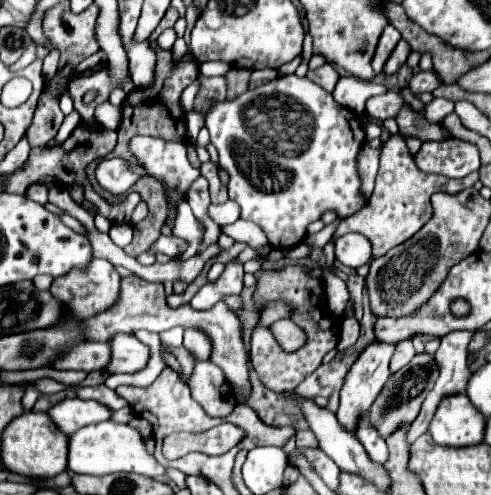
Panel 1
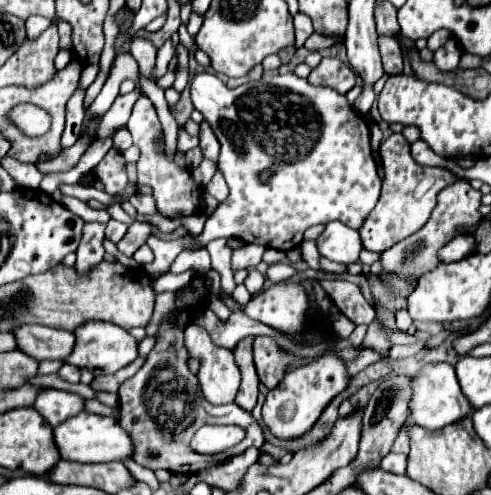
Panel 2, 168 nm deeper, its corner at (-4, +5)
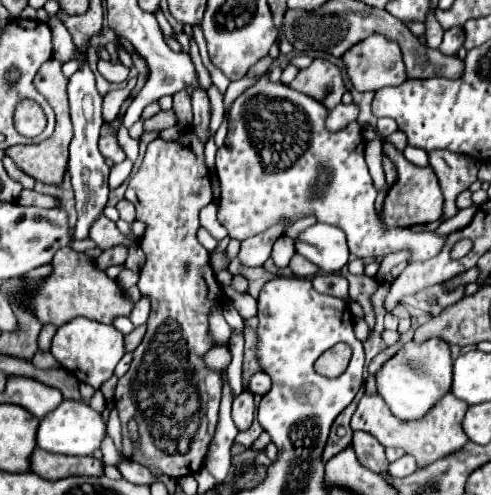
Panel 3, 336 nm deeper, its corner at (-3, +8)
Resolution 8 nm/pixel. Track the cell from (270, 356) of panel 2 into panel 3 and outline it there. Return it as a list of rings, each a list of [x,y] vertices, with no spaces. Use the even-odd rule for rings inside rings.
[[[258,371],[251,376],[247,383],[247,389],[254,394],[266,394],[272,386],[270,376],[264,371]]]

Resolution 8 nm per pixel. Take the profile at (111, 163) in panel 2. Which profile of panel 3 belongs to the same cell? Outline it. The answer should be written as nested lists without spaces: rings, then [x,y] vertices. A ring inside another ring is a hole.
[[[102,128],[102,136],[100,136],[100,152],[106,160],[112,160],[112,164],[120,164],[126,160],[126,154],[122,152],[122,148],[116,142],[116,134],[112,136],[106,128]]]

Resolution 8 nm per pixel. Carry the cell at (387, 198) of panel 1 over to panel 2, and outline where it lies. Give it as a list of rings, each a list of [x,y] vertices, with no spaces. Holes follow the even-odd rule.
[[[393,133],[387,141],[383,141],[379,155],[385,173],[383,189],[381,189],[379,203],[369,213],[369,219],[365,219],[359,233],[365,249],[383,253],[395,243],[399,243],[401,239],[419,231],[429,221],[429,215],[435,207],[437,193],[449,183],[453,183],[457,177],[451,171],[445,171],[441,167],[435,169],[435,167],[423,167],[415,163],[409,151],[409,143],[405,143],[405,137],[401,133]]]

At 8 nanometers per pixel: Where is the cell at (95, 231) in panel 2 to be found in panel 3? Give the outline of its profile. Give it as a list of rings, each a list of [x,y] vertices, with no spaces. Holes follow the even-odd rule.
[[[88,64],[84,68],[80,68],[76,74],[70,76],[70,84],[68,84],[68,98],[70,98],[70,116],[72,116],[72,124],[74,124],[74,138],[70,142],[70,176],[72,176],[72,188],[76,194],[76,212],[78,212],[78,220],[74,226],[74,240],[86,240],[90,234],[92,224],[100,218],[106,200],[108,200],[108,172],[110,166],[106,164],[106,160],[102,158],[100,150],[98,150],[98,138],[100,138],[100,128],[104,124],[102,118],[102,96],[96,90],[96,82],[94,82],[94,74],[88,68]]]

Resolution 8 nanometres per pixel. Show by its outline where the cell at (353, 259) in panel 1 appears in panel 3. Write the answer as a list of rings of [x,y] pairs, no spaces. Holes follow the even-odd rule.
[[[316,222],[314,226],[310,226],[308,230],[304,230],[296,238],[296,252],[300,252],[310,262],[314,262],[322,272],[340,272],[346,266],[348,256],[350,256],[350,252],[348,252],[348,240],[346,240],[344,232],[340,232],[340,228],[336,228],[336,226],[322,224],[322,222]]]

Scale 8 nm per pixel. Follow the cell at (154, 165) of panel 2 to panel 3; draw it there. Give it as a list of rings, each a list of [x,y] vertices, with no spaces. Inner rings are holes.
[[[190,130],[178,140],[152,140],[146,148],[142,166],[128,180],[126,200],[136,206],[136,220],[146,222],[146,232],[140,240],[140,248],[146,254],[146,264],[140,270],[138,288],[144,296],[150,296],[152,310],[146,322],[146,336],[134,350],[130,370],[118,380],[116,386],[114,404],[120,410],[122,420],[122,454],[124,458],[146,466],[148,470],[160,470],[166,476],[182,478],[196,474],[202,468],[208,446],[216,434],[222,390],[220,374],[208,370],[202,362],[202,356],[212,348],[208,312],[210,306],[222,298],[222,290],[210,266],[208,250],[196,240],[196,232],[200,228],[198,214],[206,204],[210,204],[210,174],[204,164],[204,144],[196,138],[196,134]],[[130,418],[136,418],[140,428],[140,450],[132,448],[126,432],[126,422]]]

